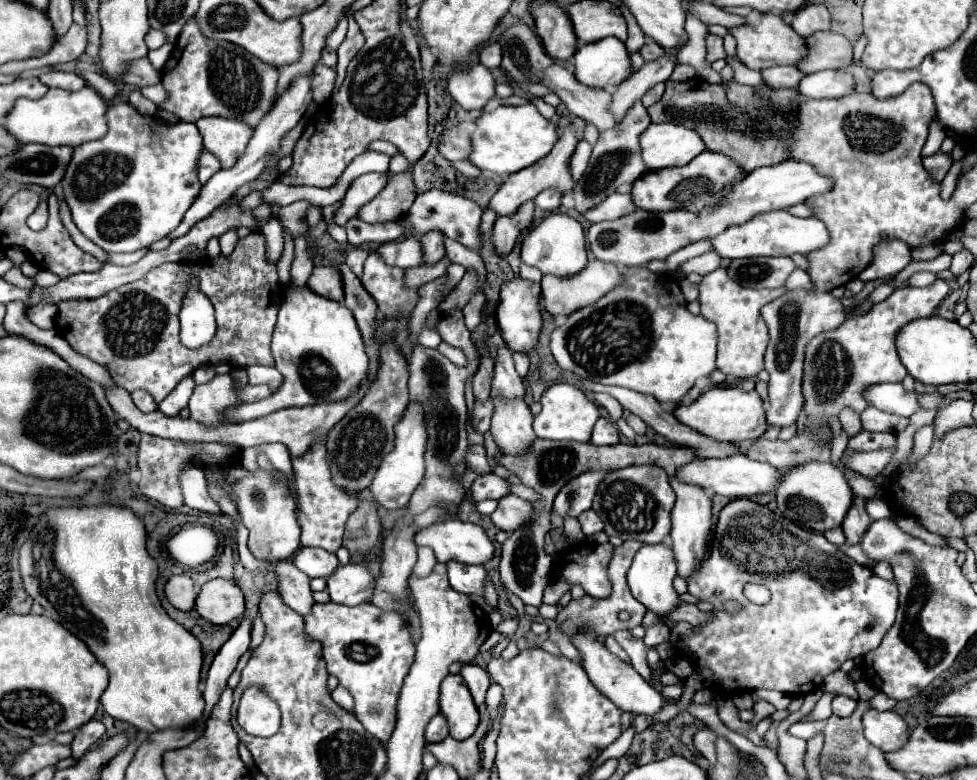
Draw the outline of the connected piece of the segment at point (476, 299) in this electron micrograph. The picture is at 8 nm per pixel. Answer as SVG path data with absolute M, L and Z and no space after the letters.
M481 290L475 292L472 300L463 308L464 322L469 331L474 330L482 319L482 310L485 306L485 296Z

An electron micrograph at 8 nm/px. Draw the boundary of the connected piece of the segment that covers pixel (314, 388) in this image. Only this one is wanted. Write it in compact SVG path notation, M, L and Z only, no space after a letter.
M288 286L286 298L278 310L272 354L276 368L284 376L280 390L260 402L230 406L224 414L226 422L254 420L278 408L344 400L366 380L368 374L368 356L364 352L364 342L352 312L342 302L334 302L330 298L318 296L316 292L310 292L308 286Z

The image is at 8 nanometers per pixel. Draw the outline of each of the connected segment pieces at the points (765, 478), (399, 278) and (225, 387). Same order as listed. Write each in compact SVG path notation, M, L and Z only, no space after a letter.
M738 454L738 456L730 456L730 458L718 458L718 460L692 460L690 464L678 468L676 474L680 480L686 480L688 484L696 484L702 486L710 492L728 496L728 498L750 498L756 494L768 494L768 492L776 492L780 480L782 480L782 472L778 472L774 466L766 464L766 462L756 462L750 460L746 454Z
M374 254L368 256L360 280L368 294L376 300L382 316L406 314L418 302L418 290L404 286L404 270L384 264Z
M216 374L214 380L208 380L206 384L194 388L188 408L194 420L204 422L208 426L218 426L224 422L222 414L230 404L240 404L232 388L232 378L230 374L224 376Z

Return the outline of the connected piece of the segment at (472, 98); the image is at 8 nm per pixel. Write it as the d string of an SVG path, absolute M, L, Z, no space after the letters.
M470 64L466 72L452 72L448 92L466 110L482 110L494 96L496 80L482 64Z

